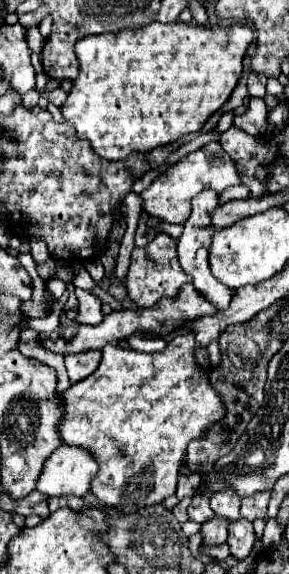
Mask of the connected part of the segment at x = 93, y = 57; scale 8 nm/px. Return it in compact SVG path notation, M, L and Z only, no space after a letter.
M152 22L140 30L118 34L86 36L76 42L74 52L80 62L80 76L62 104L62 116L74 124L78 138L92 142L98 156L106 160L128 158L132 152L150 152L176 142L180 136L198 132L204 122L230 98L242 74L242 58L254 38L248 26L192 26L184 22Z

